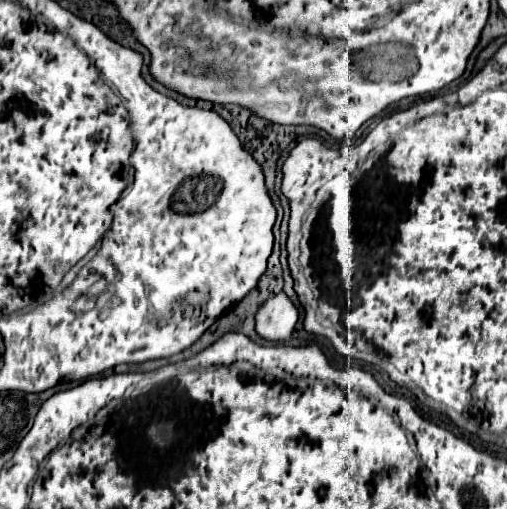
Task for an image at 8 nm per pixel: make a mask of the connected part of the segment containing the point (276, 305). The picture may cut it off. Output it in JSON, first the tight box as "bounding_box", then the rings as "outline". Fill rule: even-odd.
{"bounding_box":[256,292,298,342],"outline":[[[280,292],[264,302],[256,314],[256,332],[264,340],[284,342],[292,336],[294,326],[298,322],[298,308],[290,302],[290,298]]]}

